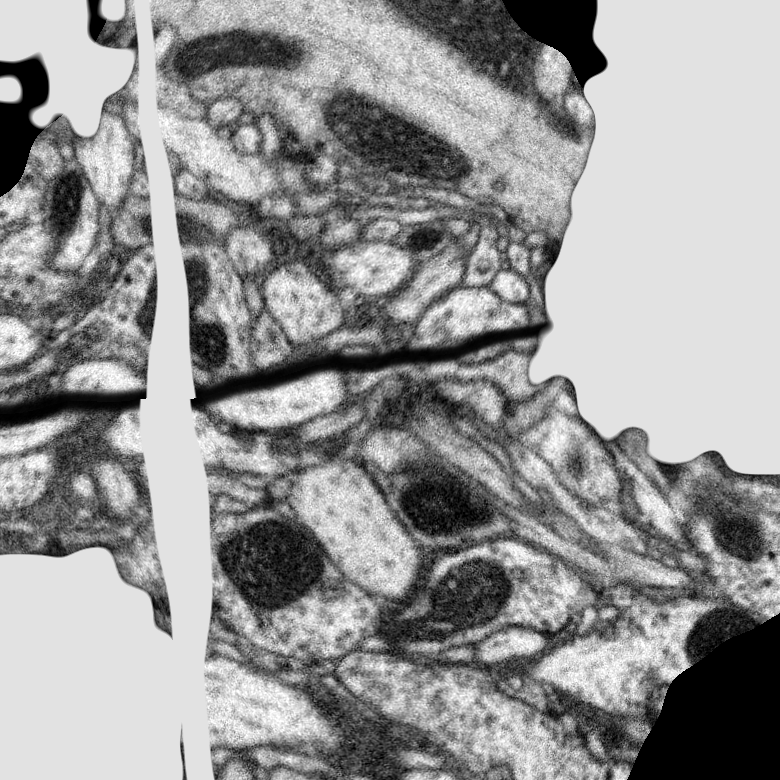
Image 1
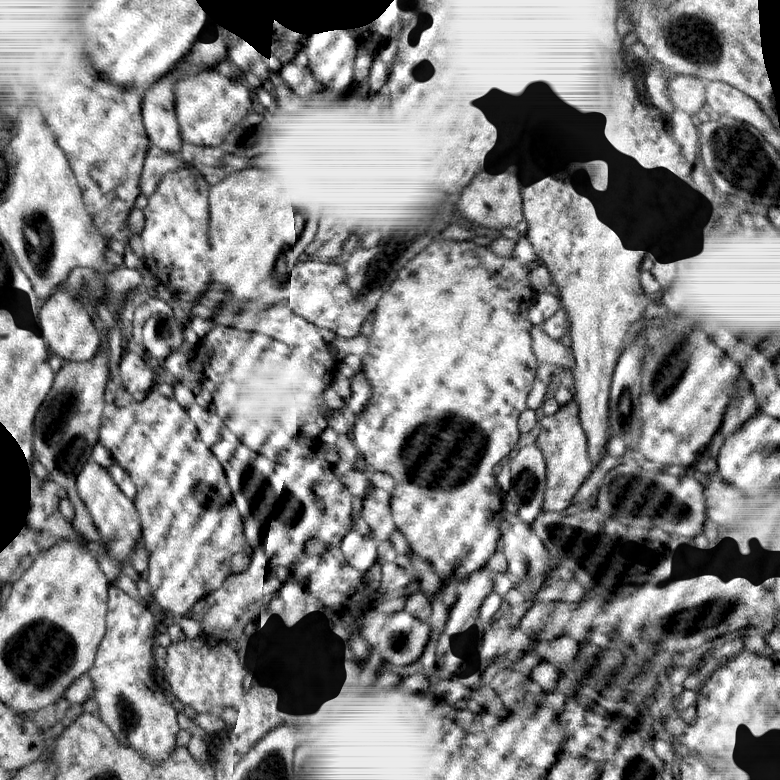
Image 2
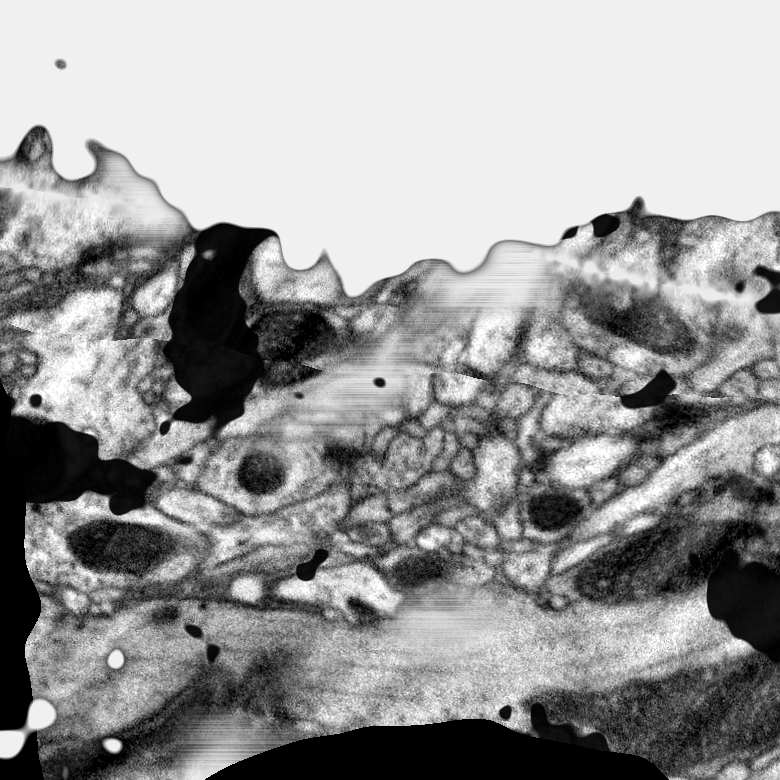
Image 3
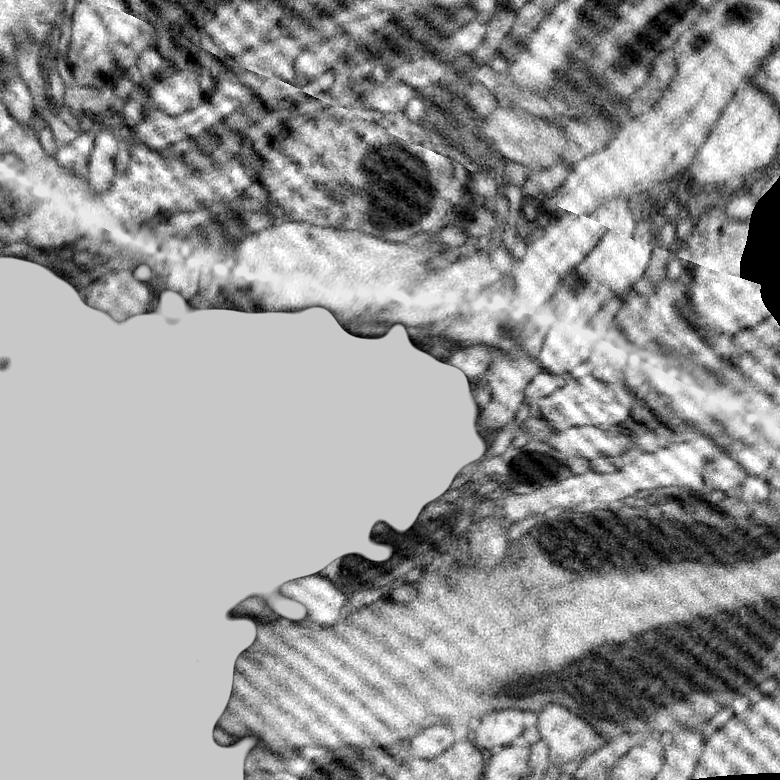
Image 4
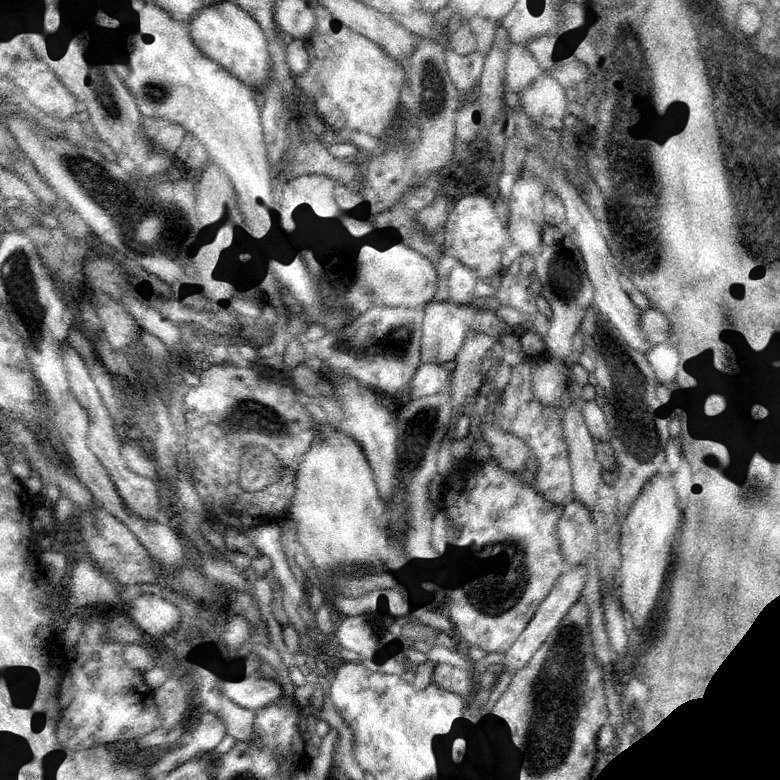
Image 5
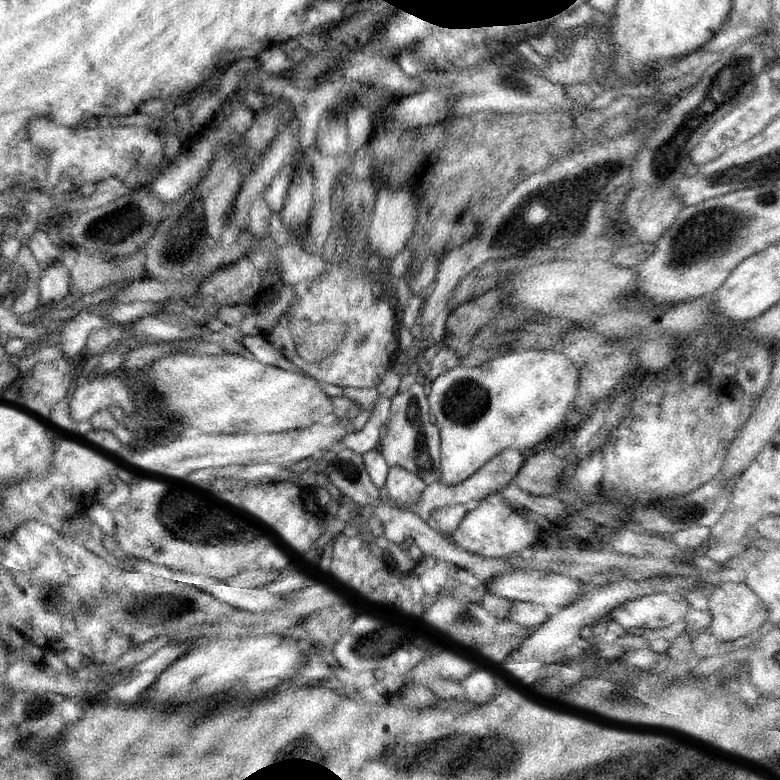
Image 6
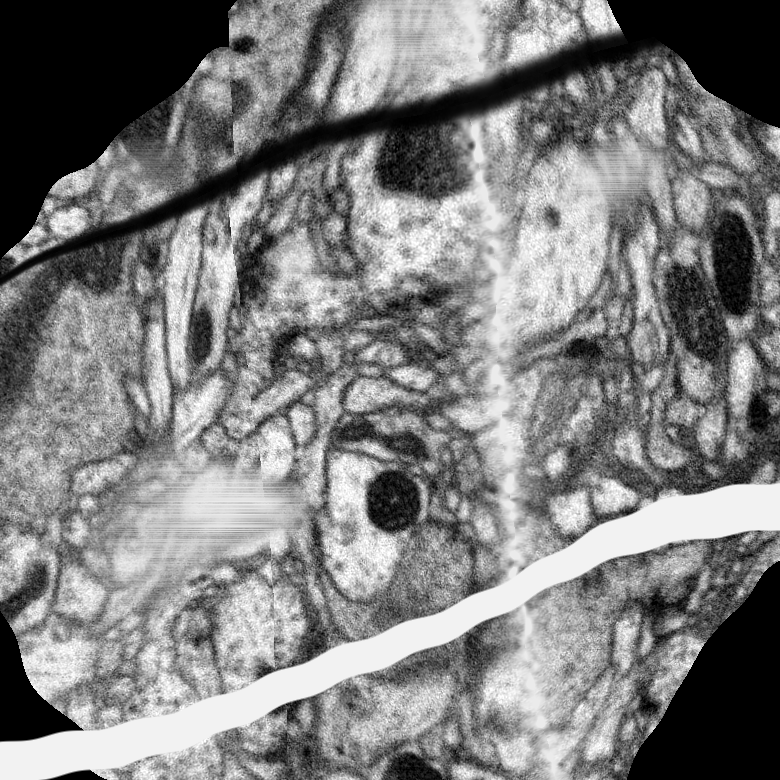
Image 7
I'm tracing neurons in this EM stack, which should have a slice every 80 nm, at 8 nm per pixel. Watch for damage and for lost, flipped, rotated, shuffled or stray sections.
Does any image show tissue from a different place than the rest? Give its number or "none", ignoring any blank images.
2

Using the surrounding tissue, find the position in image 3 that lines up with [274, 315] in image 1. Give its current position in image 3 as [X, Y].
[563, 377]

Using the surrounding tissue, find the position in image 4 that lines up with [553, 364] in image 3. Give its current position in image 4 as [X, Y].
[603, 378]

